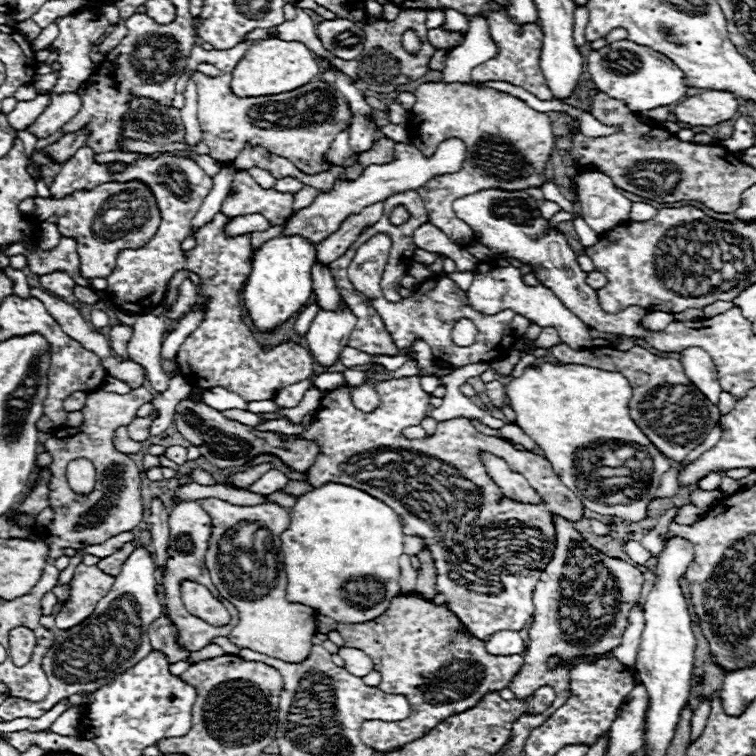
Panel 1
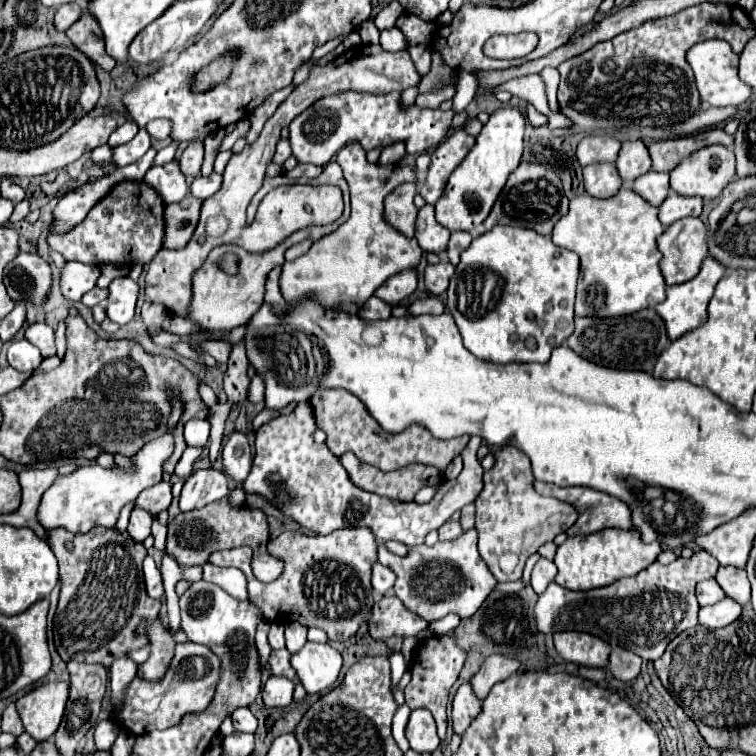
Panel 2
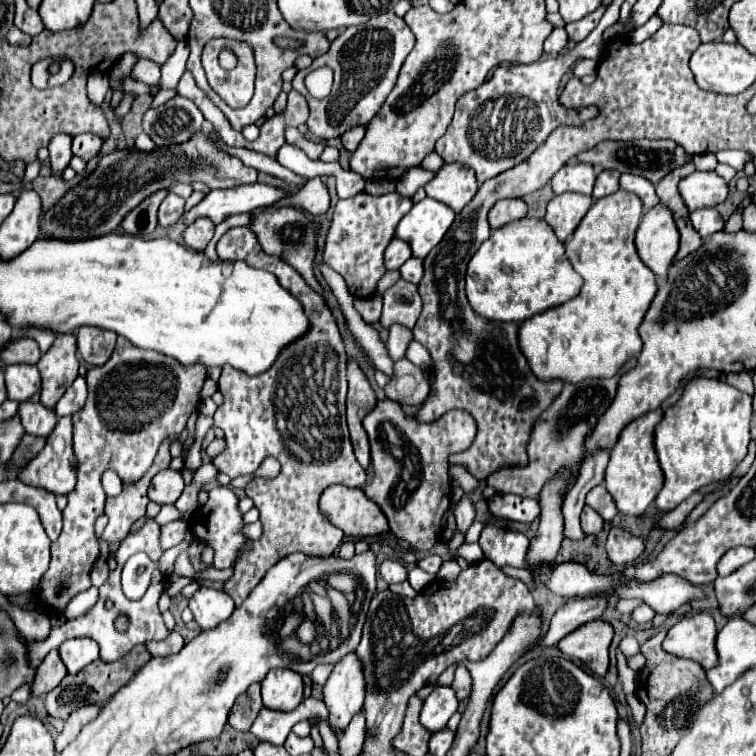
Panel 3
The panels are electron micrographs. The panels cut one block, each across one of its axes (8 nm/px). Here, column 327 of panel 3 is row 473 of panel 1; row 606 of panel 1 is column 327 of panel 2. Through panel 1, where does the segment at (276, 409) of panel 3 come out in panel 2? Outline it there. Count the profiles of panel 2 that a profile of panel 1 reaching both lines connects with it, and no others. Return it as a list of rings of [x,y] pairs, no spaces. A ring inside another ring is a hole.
[[[300,406],[288,416],[278,416],[262,424],[256,430],[256,456],[244,486],[246,492],[262,494],[286,516],[294,518],[298,524],[316,534],[330,534],[338,528],[366,526],[374,532],[376,542],[396,540],[406,546],[418,546],[424,544],[424,538],[430,530],[438,530],[454,512],[474,502],[482,490],[484,470],[477,457],[482,440],[478,436],[471,436],[462,452],[464,470],[460,476],[456,480],[446,480],[430,502],[414,504],[370,494],[350,484],[346,470],[328,450],[328,446],[312,440],[314,430],[316,424],[308,406]]]

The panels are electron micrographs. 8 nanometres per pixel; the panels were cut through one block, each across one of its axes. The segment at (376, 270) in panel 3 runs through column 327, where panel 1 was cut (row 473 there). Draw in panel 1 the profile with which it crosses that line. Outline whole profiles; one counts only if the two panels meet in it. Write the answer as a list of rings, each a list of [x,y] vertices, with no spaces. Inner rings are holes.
[[[260,464],[260,466],[254,466],[250,470],[244,470],[244,472],[238,472],[238,474],[230,476],[226,480],[226,484],[228,486],[236,486],[236,488],[246,488],[246,486],[250,486],[256,478],[260,478],[268,470],[270,470],[270,464]]]

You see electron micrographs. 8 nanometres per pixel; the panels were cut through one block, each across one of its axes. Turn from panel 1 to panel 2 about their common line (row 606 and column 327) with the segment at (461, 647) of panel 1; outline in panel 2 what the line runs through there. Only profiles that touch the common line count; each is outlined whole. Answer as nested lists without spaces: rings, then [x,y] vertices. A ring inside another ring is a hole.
[[[334,388],[334,390],[318,390],[314,392],[310,408],[316,418],[316,426],[326,432],[326,446],[334,456],[342,456],[344,452],[354,452],[358,460],[376,466],[384,472],[398,470],[410,462],[420,462],[428,466],[436,466],[446,470],[446,466],[452,462],[454,456],[458,456],[464,446],[468,444],[470,436],[458,436],[452,440],[436,440],[424,426],[412,424],[400,434],[386,434],[380,432],[380,424],[370,416],[366,406],[348,390]]]

